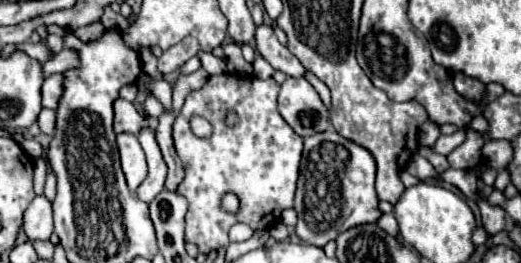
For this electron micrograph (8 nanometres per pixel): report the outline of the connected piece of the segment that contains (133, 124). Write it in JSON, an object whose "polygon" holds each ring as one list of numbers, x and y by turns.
{"polygon":[[125,99,115,101,115,133,131,133,139,135,141,129,151,127,155,130,158,125,157,117,145,117,137,111,135,103,129,103]]}

